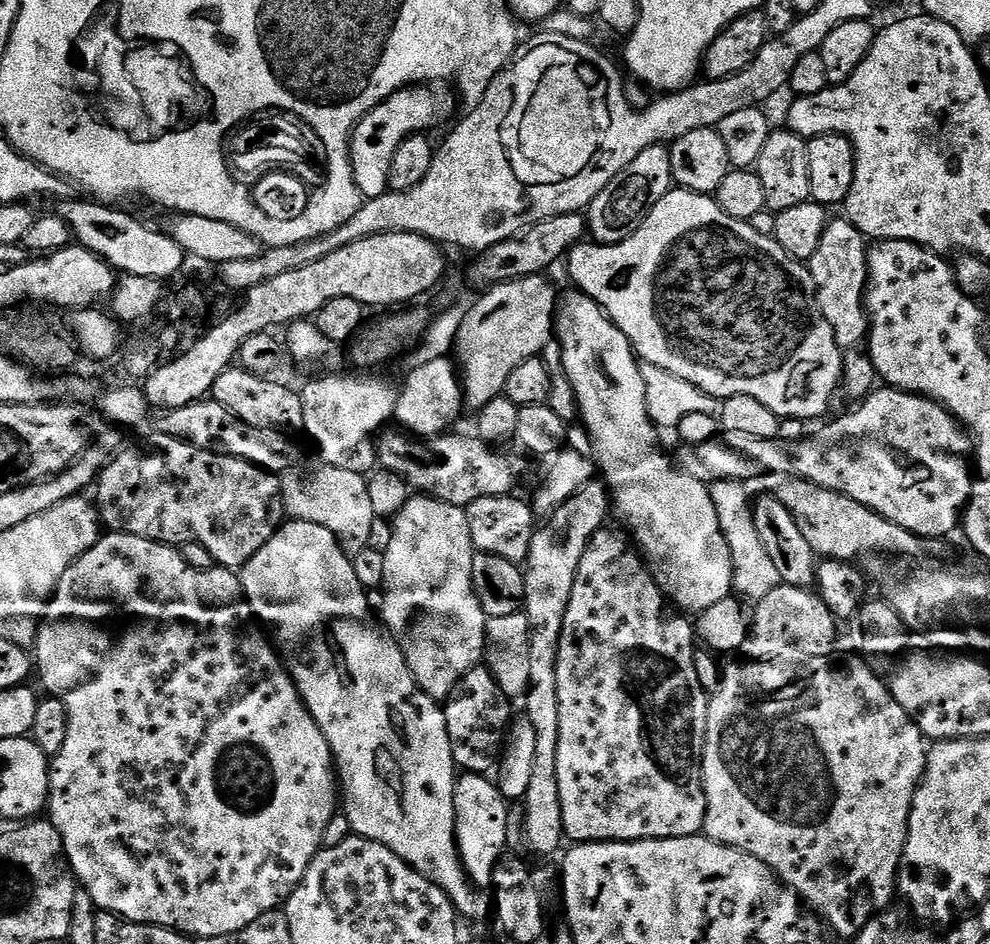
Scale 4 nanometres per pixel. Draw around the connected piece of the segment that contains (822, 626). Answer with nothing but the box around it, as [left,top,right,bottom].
[742,583,838,661]

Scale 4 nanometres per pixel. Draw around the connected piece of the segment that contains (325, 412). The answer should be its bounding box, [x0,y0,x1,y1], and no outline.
[301,376,397,475]

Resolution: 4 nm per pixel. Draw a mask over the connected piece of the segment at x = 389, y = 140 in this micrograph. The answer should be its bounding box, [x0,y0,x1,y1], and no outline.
[350,86,436,200]

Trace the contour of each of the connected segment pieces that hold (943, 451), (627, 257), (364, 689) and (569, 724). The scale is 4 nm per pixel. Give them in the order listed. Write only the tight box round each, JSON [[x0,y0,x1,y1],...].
[[682,386,974,538],[567,186,844,422],[239,520,489,920],[556,531,710,844]]

